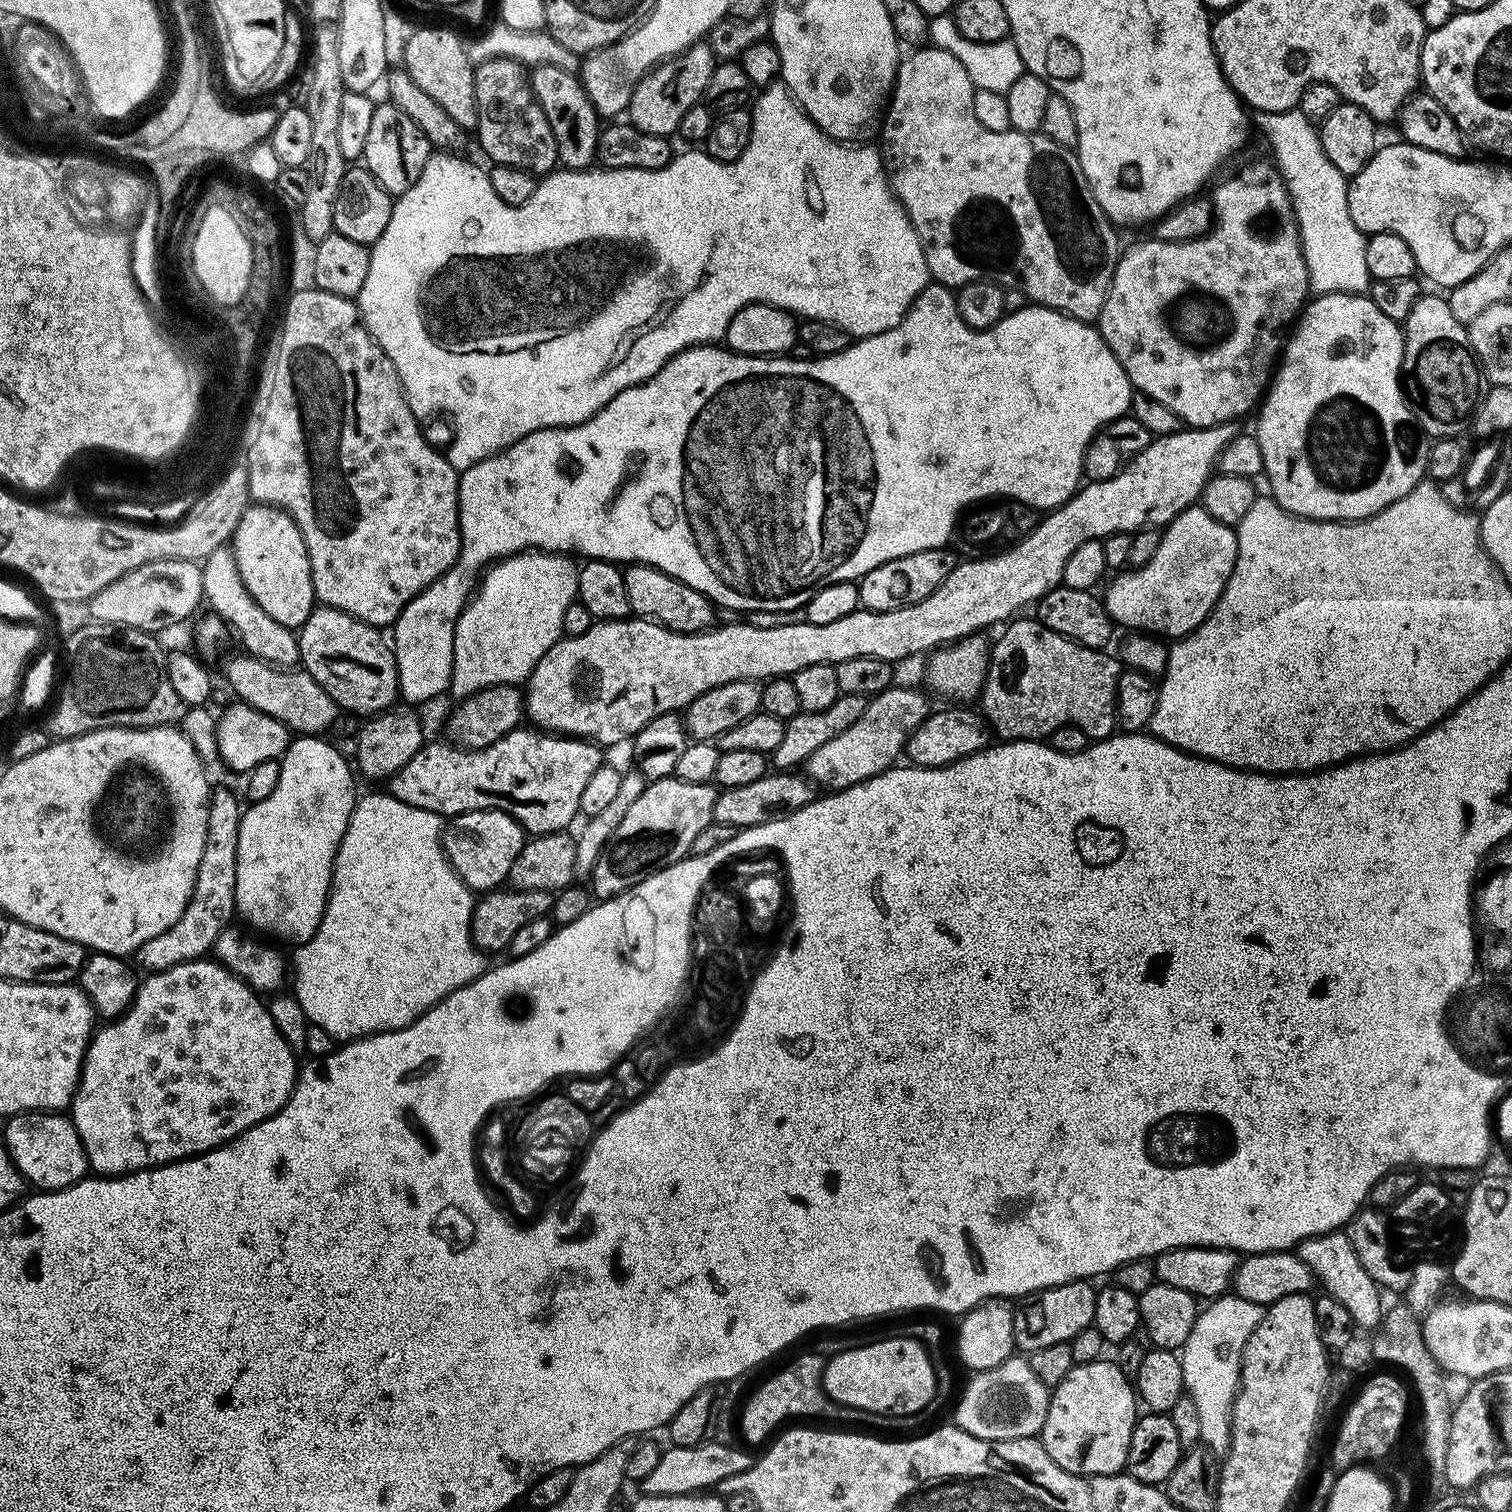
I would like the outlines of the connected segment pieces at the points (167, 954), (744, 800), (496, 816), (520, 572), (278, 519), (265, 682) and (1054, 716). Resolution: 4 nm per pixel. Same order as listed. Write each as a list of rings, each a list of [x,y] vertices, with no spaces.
[[[220,788],[211,793],[208,802],[208,837],[202,850],[201,861],[198,862],[198,874],[194,878],[194,890],[190,894],[190,900],[186,910],[182,910],[182,918],[170,926],[170,930],[162,930],[158,938],[150,938],[150,942],[142,942],[142,946],[134,953],[137,965],[141,964],[145,973],[165,972],[179,964],[185,964],[191,960],[207,957],[215,949],[218,934],[222,934],[224,928],[229,927],[231,916],[236,912],[236,863],[238,862],[238,830],[240,829],[240,817],[242,804],[236,801],[236,796],[228,788]]]
[[[780,770],[775,774],[758,778],[758,782],[750,782],[746,786],[734,786],[717,791],[713,821],[722,826],[734,826],[737,830],[753,828],[771,820],[780,820],[812,803],[814,785],[807,775],[797,774],[792,770]]]
[[[493,808],[485,812],[462,812],[459,816],[451,817],[443,825],[440,838],[440,845],[444,847],[444,853],[450,862],[450,866],[460,876],[460,881],[476,894],[499,889],[507,881],[510,866],[514,866],[514,858],[518,858],[518,854],[524,848],[525,843],[526,833],[523,826],[510,814],[499,812]]]
[[[529,550],[497,560],[483,573],[474,595],[456,619],[454,646],[450,657],[451,695],[463,698],[472,696],[483,688],[491,688],[494,684],[519,685],[527,681],[528,675],[534,670],[542,654],[546,654],[550,646],[562,639],[562,617],[566,614],[566,606],[570,606],[577,599],[578,568],[568,560],[571,559],[564,554]]]
[[[253,503],[242,514],[230,541],[238,574],[254,602],[282,626],[299,630],[317,607],[306,542],[288,513],[270,504]]]
[[[239,654],[224,672],[228,675],[228,684],[236,691],[235,699],[248,704],[254,710],[265,712],[270,718],[282,721],[293,733],[306,736],[324,734],[324,731],[336,720],[338,709],[334,698],[314,682],[309,672],[303,670],[285,670],[268,664],[257,656]]]
[[[1021,618],[1013,619],[1011,623],[1003,629],[1005,632],[997,638],[996,644],[994,640],[988,654],[988,673],[984,679],[984,687],[978,697],[978,704],[981,704],[979,707],[982,709],[982,715],[986,721],[987,727],[991,729],[995,735],[997,732],[997,734],[1000,735],[997,737],[1004,742],[1009,740],[1043,741],[1051,732],[1058,730],[1058,726],[1062,726],[1063,724],[1073,724],[1074,726],[1078,726],[1084,731],[1084,733],[1086,733],[1089,741],[1095,742],[1097,740],[1108,739],[1108,737],[1113,735],[1118,728],[1116,723],[1116,691],[1118,690],[1118,678],[1122,671],[1121,661],[1117,659],[1115,655],[1112,657],[1110,654],[1111,651],[1101,650],[1099,648],[1087,648],[1078,642],[1074,642],[1070,638],[1054,634],[1054,630],[1050,630],[1045,624],[1040,623],[1040,621],[1035,618],[1029,618],[1029,620],[1020,619]]]

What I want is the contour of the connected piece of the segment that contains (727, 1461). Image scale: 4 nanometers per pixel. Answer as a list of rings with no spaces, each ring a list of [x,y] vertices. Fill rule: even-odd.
[[[705,1442],[695,1444],[694,1446],[668,1446],[663,1449],[658,1458],[658,1466],[654,1466],[654,1471],[646,1474],[642,1481],[642,1492],[646,1496],[690,1496],[693,1494],[703,1493],[705,1490],[715,1489],[726,1478],[734,1478],[742,1474],[752,1464],[753,1457],[747,1456],[740,1448],[735,1448],[732,1444],[711,1444]]]

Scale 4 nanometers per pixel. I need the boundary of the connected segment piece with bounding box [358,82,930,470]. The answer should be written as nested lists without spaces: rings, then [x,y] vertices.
[[[773,82],[761,92],[764,93],[761,96],[759,93],[755,97],[754,103],[750,108],[752,114],[750,146],[746,146],[746,150],[742,150],[742,158],[738,158],[729,164],[718,162],[713,156],[708,155],[707,151],[688,150],[692,152],[684,152],[681,156],[679,153],[669,164],[662,166],[658,170],[638,170],[637,168],[553,170],[537,183],[534,194],[530,194],[528,201],[515,208],[506,202],[502,202],[498,198],[498,194],[494,194],[491,175],[487,171],[483,172],[478,165],[471,164],[468,160],[463,160],[460,154],[433,154],[426,162],[418,182],[414,182],[414,186],[410,186],[410,190],[406,190],[406,194],[395,197],[392,213],[390,214],[390,222],[386,222],[386,230],[382,230],[382,238],[378,238],[370,248],[372,254],[370,258],[370,274],[366,274],[366,282],[362,282],[362,290],[358,297],[360,319],[364,321],[365,326],[368,328],[368,333],[373,336],[376,344],[384,351],[386,358],[390,358],[390,362],[394,362],[394,370],[402,382],[404,397],[412,413],[418,418],[425,418],[424,416],[432,416],[435,412],[441,412],[442,415],[449,416],[452,419],[452,441],[449,442],[448,448],[446,447],[446,455],[450,466],[454,466],[457,470],[474,466],[486,458],[498,454],[503,448],[510,447],[514,442],[526,438],[526,434],[530,434],[534,430],[569,428],[575,424],[586,422],[594,414],[598,414],[598,410],[602,410],[606,406],[606,402],[610,402],[615,396],[622,394],[622,390],[632,388],[635,384],[642,384],[654,374],[658,374],[658,370],[662,370],[662,366],[666,366],[666,362],[670,358],[674,358],[682,350],[693,348],[695,344],[716,344],[723,341],[726,330],[730,326],[730,318],[734,318],[734,314],[738,314],[738,310],[742,310],[748,304],[769,304],[770,306],[784,308],[800,318],[821,320],[827,324],[838,326],[852,338],[882,334],[902,322],[902,318],[910,310],[910,306],[916,301],[918,294],[930,282],[930,273],[926,266],[926,254],[924,253],[922,242],[914,230],[912,221],[909,220],[908,215],[904,213],[903,206],[897,200],[896,193],[892,190],[892,185],[888,182],[884,170],[884,162],[879,151],[875,147],[864,148],[868,146],[853,146],[848,142],[832,140],[804,113],[803,108],[797,104],[796,99],[792,97],[792,93],[784,87],[783,83]]]

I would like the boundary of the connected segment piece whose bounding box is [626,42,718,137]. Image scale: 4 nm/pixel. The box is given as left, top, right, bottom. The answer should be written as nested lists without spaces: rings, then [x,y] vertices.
[[[697,42],[679,56],[671,56],[663,64],[657,64],[636,83],[636,89],[632,91],[626,109],[627,123],[642,130],[642,134],[671,137],[679,133],[680,123],[686,115],[686,110],[690,110],[704,100],[704,91],[710,82],[710,74],[714,74],[717,63],[707,43]]]

